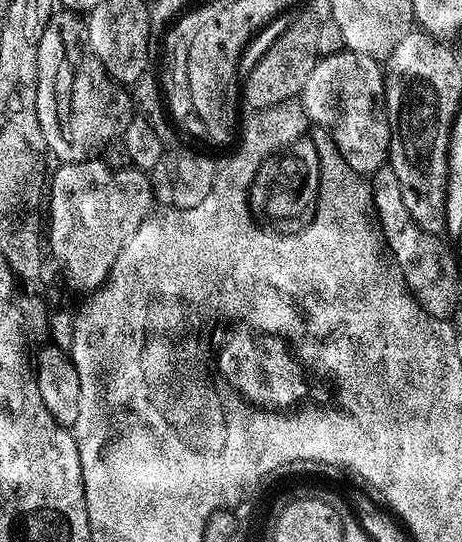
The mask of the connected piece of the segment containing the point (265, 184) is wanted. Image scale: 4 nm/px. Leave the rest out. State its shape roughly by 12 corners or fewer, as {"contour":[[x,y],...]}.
{"contour":[[311,139],[262,161],[249,204],[311,227],[325,165]]}

